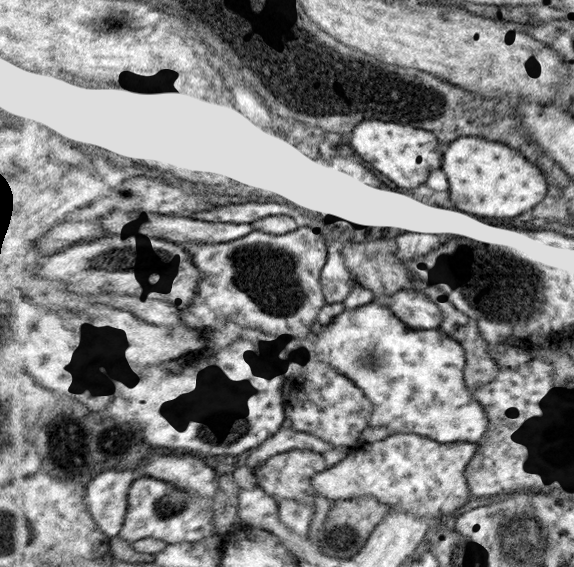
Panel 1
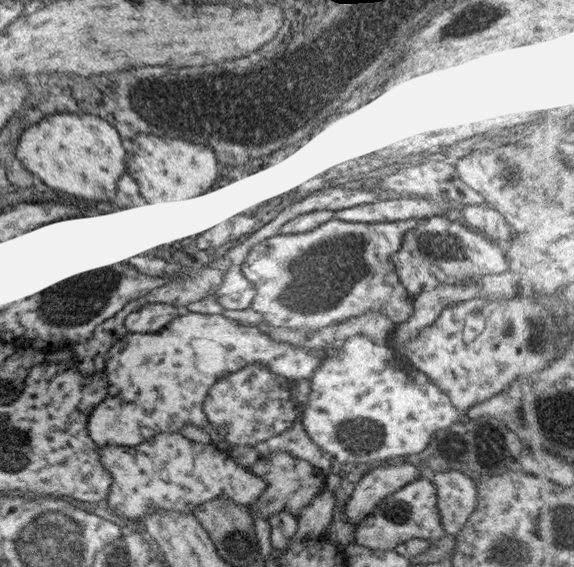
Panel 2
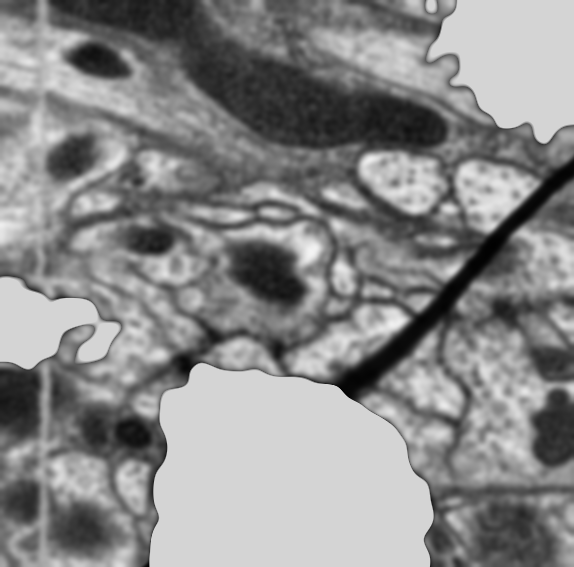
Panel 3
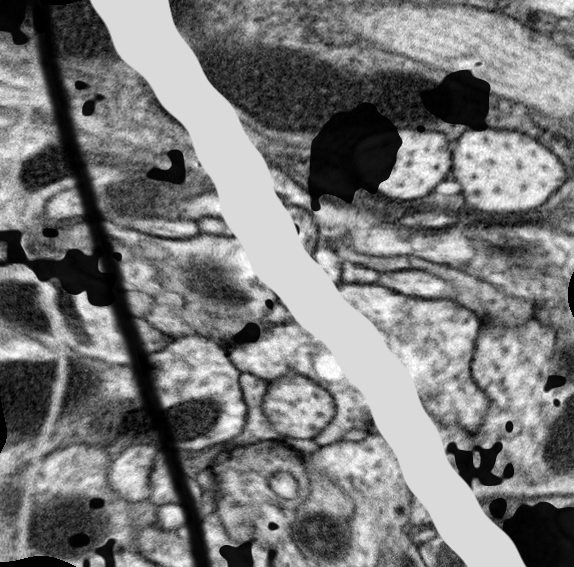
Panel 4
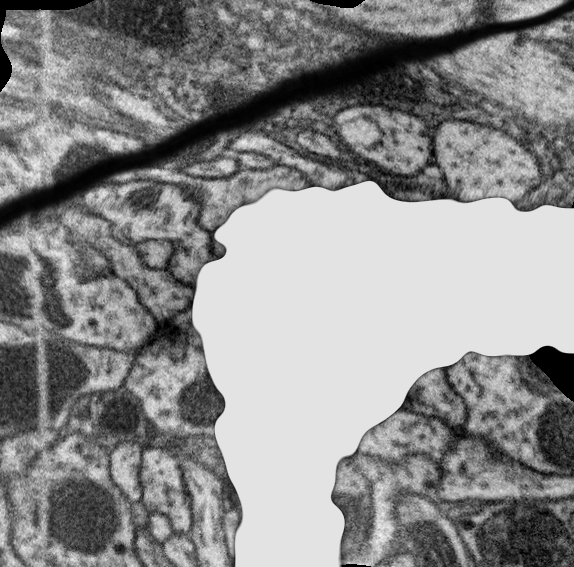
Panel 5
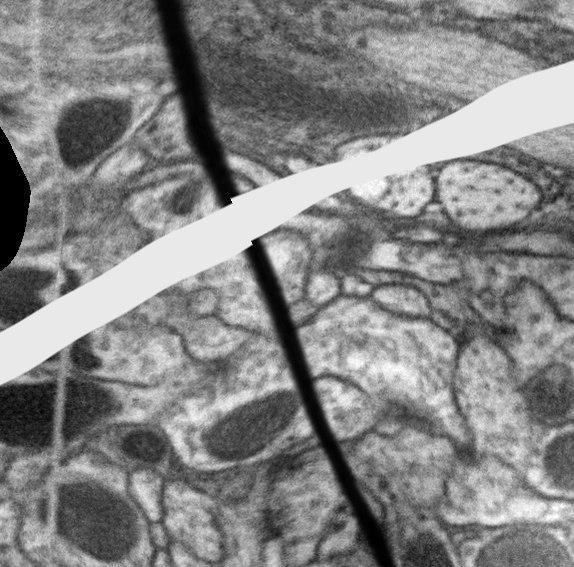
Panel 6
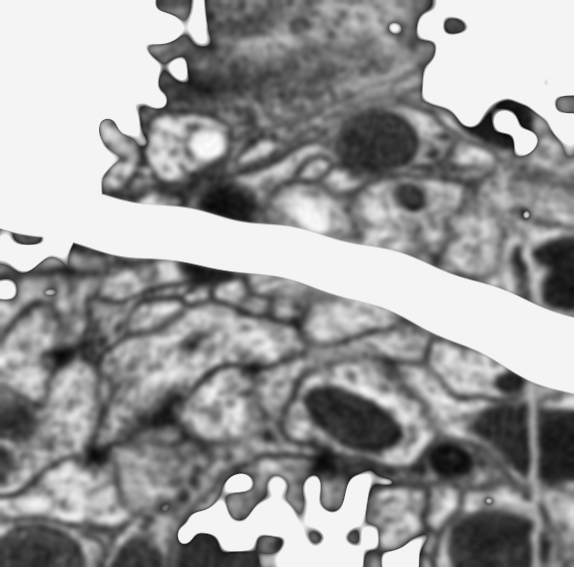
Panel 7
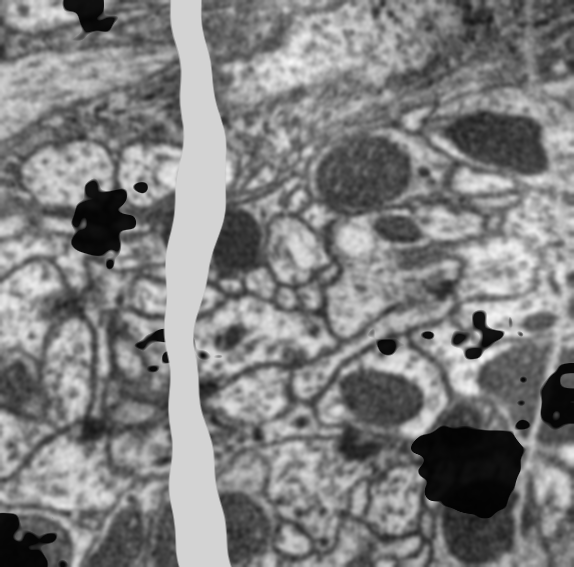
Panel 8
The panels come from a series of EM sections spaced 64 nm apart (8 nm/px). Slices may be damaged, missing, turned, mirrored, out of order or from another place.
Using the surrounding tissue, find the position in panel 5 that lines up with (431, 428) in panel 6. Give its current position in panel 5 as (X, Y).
(421, 408)

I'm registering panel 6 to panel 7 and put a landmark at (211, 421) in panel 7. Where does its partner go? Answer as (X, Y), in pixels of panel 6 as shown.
(347, 421)

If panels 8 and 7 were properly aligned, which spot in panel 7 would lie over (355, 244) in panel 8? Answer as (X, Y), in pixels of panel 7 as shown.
(370, 211)

